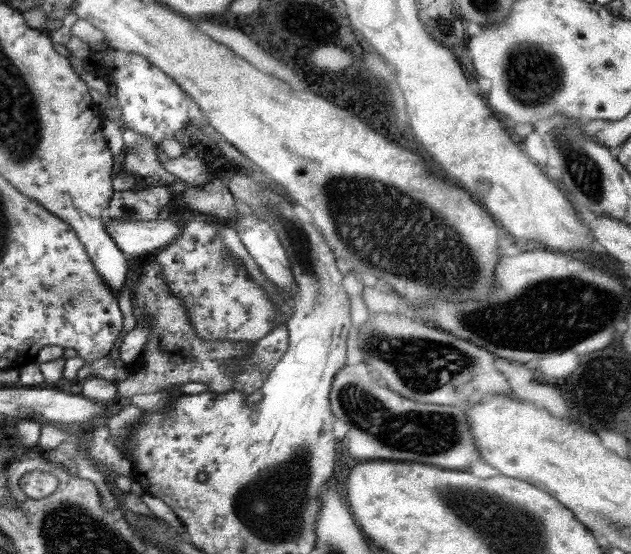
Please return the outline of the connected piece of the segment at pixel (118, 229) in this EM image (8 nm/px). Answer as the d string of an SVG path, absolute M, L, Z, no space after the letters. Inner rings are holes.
M169 218L131 222L105 219L105 228L120 251L135 261L145 254L155 254L183 232L183 225Z

